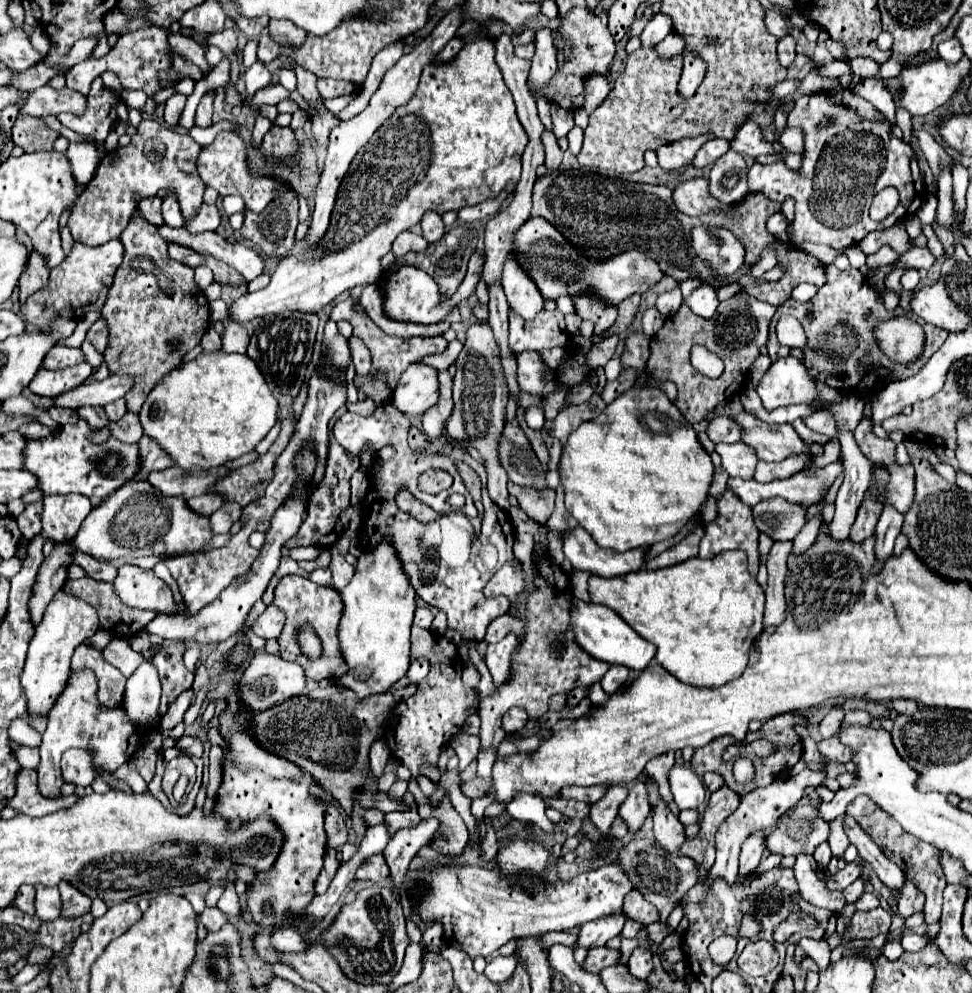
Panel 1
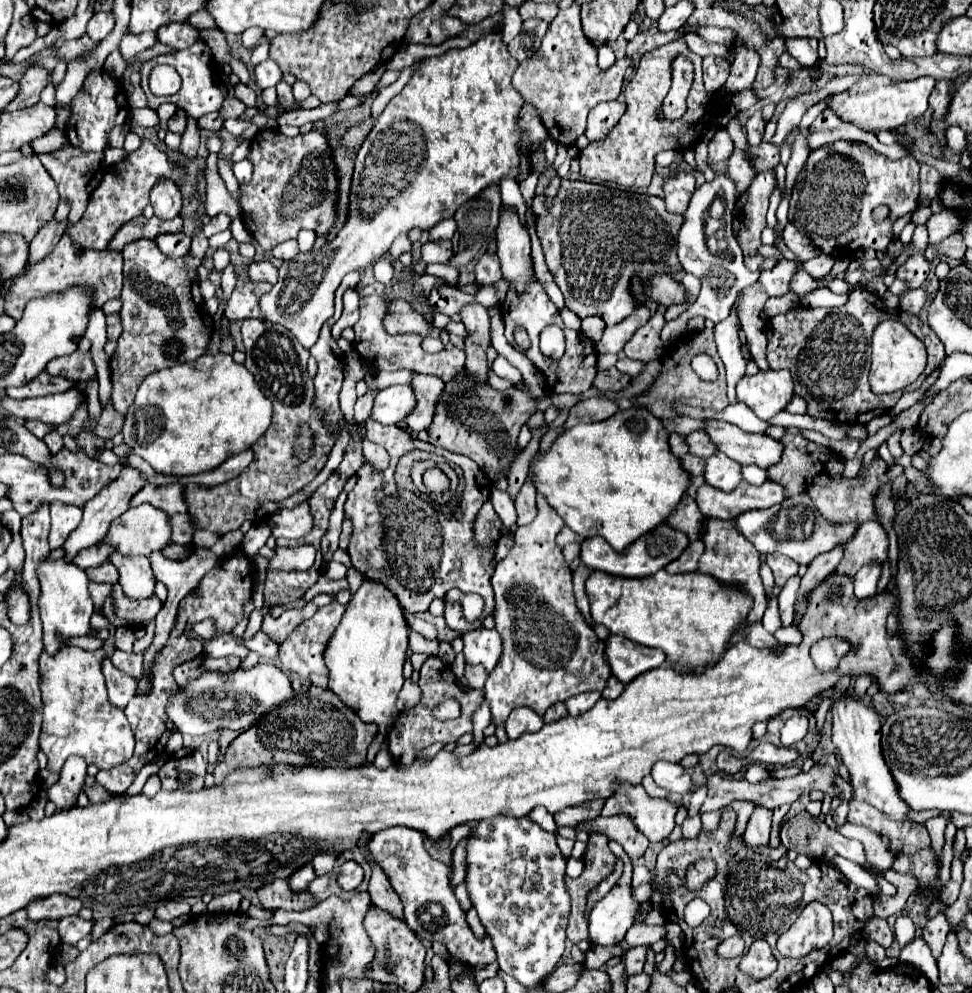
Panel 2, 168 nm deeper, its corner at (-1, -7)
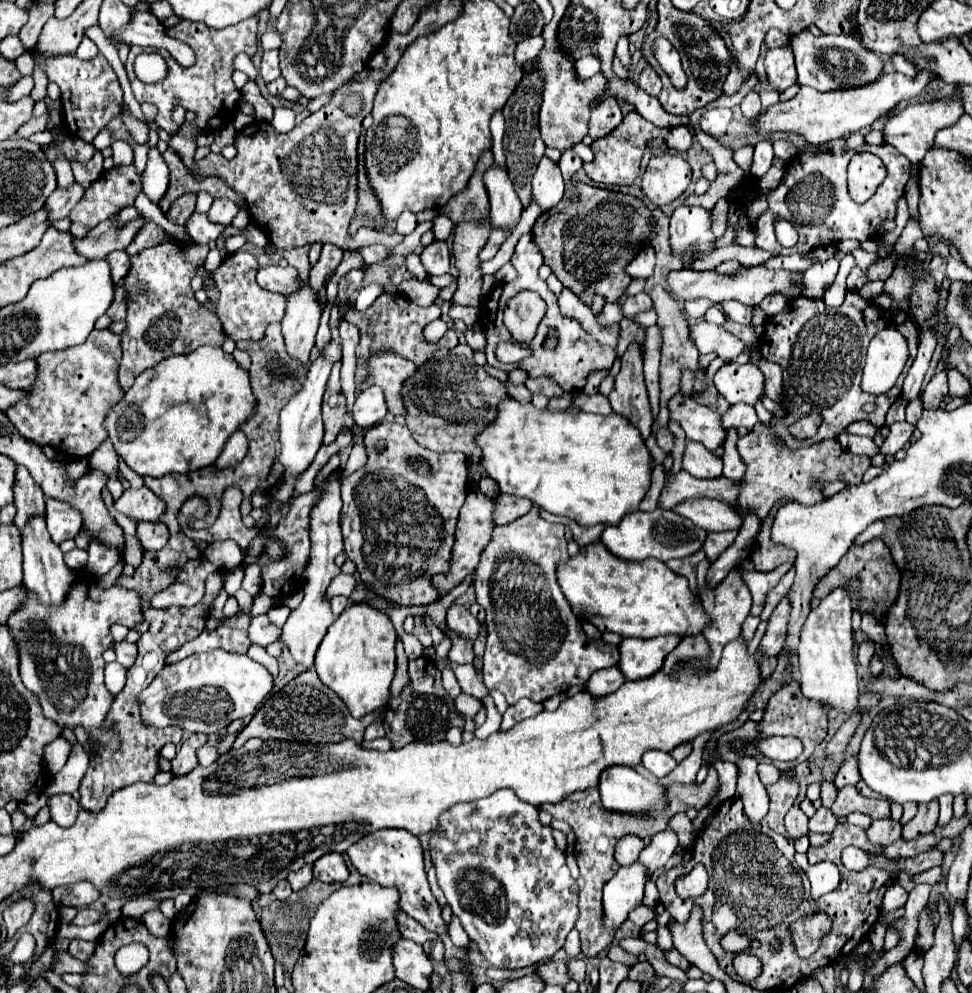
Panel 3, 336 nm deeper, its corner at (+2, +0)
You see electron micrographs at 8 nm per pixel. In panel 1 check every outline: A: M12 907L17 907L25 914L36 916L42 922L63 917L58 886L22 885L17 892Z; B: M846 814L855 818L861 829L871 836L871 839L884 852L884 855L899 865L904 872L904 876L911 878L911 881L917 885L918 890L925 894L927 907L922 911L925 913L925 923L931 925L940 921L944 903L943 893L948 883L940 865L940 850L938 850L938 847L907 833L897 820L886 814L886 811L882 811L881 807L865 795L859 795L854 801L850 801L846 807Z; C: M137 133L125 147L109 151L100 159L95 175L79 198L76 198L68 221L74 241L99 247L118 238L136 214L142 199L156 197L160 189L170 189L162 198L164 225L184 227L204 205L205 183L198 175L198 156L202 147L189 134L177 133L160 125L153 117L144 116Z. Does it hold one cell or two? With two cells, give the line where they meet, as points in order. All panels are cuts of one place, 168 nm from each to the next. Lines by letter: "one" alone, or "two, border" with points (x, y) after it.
A: two, border (34, 885), (35, 900), (34, 915)
B: one
C: two, border (169, 190), (176, 196), (182, 209), (183, 218), (186, 221)

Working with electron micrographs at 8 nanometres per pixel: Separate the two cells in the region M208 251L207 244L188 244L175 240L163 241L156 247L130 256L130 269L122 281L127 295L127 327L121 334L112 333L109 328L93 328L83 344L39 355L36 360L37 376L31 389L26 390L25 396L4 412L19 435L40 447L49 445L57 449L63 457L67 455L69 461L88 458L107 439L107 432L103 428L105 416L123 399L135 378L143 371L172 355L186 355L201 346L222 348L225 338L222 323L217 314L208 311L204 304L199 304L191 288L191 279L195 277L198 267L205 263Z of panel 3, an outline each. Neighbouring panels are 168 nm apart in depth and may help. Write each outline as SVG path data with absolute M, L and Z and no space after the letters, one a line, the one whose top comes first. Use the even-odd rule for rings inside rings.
M178 240L130 256L130 269L122 281L127 295L126 326L121 335L122 359L118 371L119 386L128 391L143 371L172 355L186 355L201 346L222 348L224 329L217 314L199 304L191 288L191 279L203 266L207 244L188 244Z
M93 328L83 344L61 351L47 351L39 355L36 360L37 376L31 389L26 390L25 396L20 401L12 403L4 412L15 430L19 431L19 435L40 447L49 445L57 449L63 457L67 455L69 461L92 456L107 439L107 432L103 428L105 416L126 393L119 386L118 380L122 359L121 341L121 335L112 333L109 328L103 330Z

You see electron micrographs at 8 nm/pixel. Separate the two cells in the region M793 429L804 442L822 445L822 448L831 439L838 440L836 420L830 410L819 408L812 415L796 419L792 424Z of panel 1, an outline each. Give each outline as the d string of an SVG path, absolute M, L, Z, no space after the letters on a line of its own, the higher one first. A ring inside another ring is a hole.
M819 408L812 415L802 418L805 425L812 431L824 434L831 439L838 440L836 420L830 410Z
M802 418L796 419L791 425L793 429L795 429L796 433L800 436L800 439L802 439L804 442L811 444L819 444L822 445L822 448L827 444L829 441L831 441L831 438L824 434L816 433L812 430L810 430L806 425L804 420Z

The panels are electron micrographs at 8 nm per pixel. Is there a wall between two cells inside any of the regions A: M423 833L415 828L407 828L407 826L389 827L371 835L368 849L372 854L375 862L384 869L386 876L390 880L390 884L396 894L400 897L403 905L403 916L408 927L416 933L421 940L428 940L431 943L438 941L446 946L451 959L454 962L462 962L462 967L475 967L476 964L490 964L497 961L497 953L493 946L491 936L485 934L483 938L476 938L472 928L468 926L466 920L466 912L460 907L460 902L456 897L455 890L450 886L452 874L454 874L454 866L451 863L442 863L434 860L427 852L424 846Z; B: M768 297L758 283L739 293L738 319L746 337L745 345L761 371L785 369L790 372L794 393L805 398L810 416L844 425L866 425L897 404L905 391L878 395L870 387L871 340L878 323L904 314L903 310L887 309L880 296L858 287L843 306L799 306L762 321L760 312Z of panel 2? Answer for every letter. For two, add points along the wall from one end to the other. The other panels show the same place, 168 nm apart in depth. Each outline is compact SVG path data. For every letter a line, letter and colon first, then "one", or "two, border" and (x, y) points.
A: one
B: two, border (765, 321), (765, 360), (769, 368)

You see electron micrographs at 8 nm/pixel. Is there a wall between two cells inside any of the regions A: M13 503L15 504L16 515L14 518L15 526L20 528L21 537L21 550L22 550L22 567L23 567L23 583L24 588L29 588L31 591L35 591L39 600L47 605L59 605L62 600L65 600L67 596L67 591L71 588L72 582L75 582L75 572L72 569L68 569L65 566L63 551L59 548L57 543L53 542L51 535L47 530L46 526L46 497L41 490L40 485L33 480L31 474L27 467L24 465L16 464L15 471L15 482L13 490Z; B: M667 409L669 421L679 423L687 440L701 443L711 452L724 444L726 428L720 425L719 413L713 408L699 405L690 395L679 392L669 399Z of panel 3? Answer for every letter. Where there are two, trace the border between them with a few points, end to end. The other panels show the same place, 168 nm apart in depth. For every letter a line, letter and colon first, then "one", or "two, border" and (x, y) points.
A: two, border (44, 515), (42, 513), (33, 514), (20, 528)
B: one

